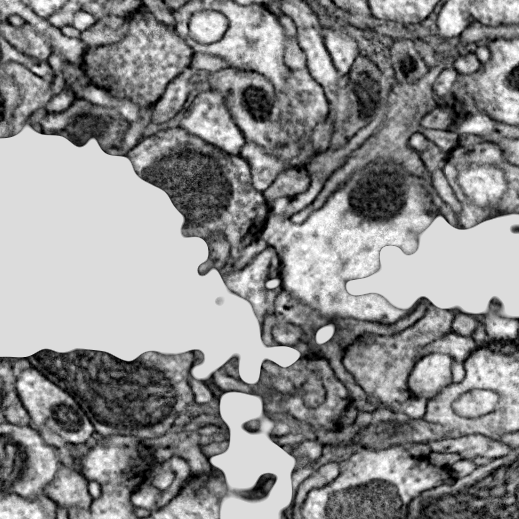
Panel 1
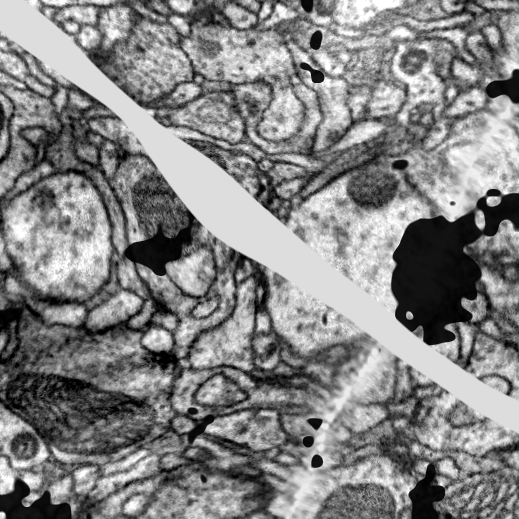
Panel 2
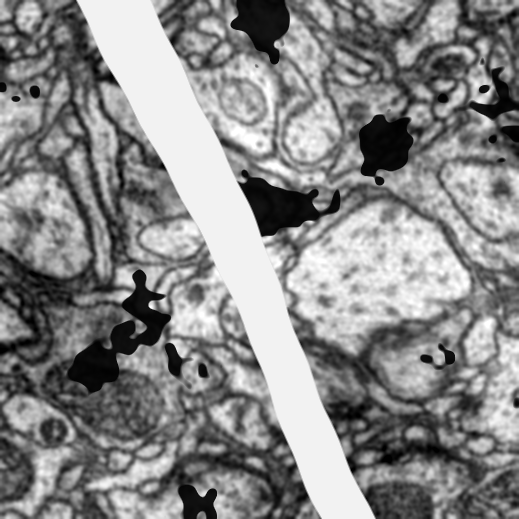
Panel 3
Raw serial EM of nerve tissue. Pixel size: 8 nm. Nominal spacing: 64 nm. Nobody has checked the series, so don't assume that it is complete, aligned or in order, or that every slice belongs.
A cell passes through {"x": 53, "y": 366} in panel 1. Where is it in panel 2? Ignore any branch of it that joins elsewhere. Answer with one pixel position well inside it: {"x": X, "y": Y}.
{"x": 96, "y": 393}

